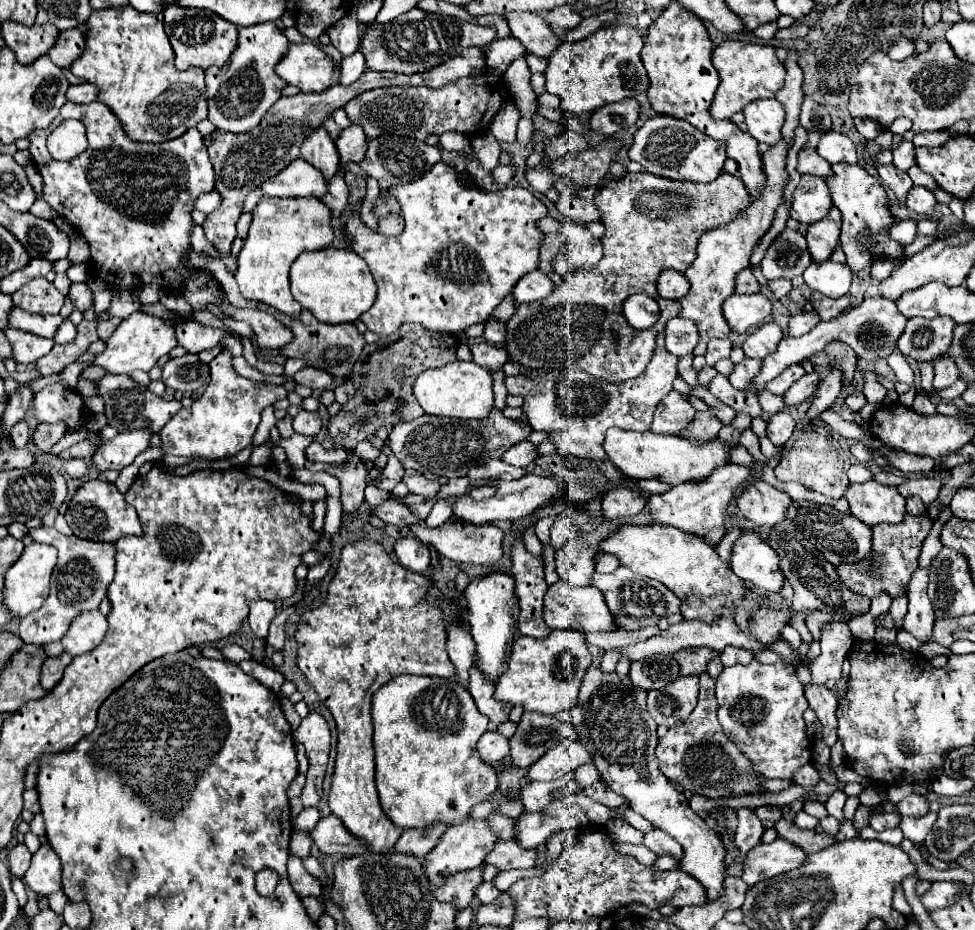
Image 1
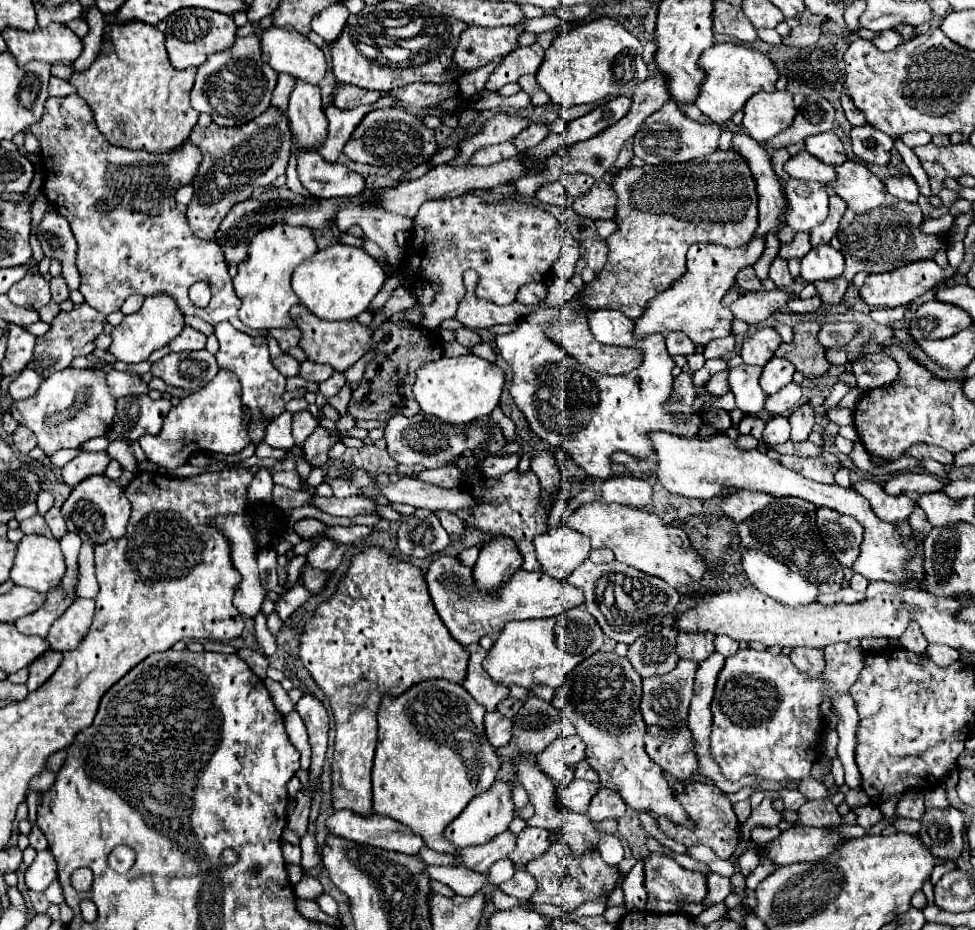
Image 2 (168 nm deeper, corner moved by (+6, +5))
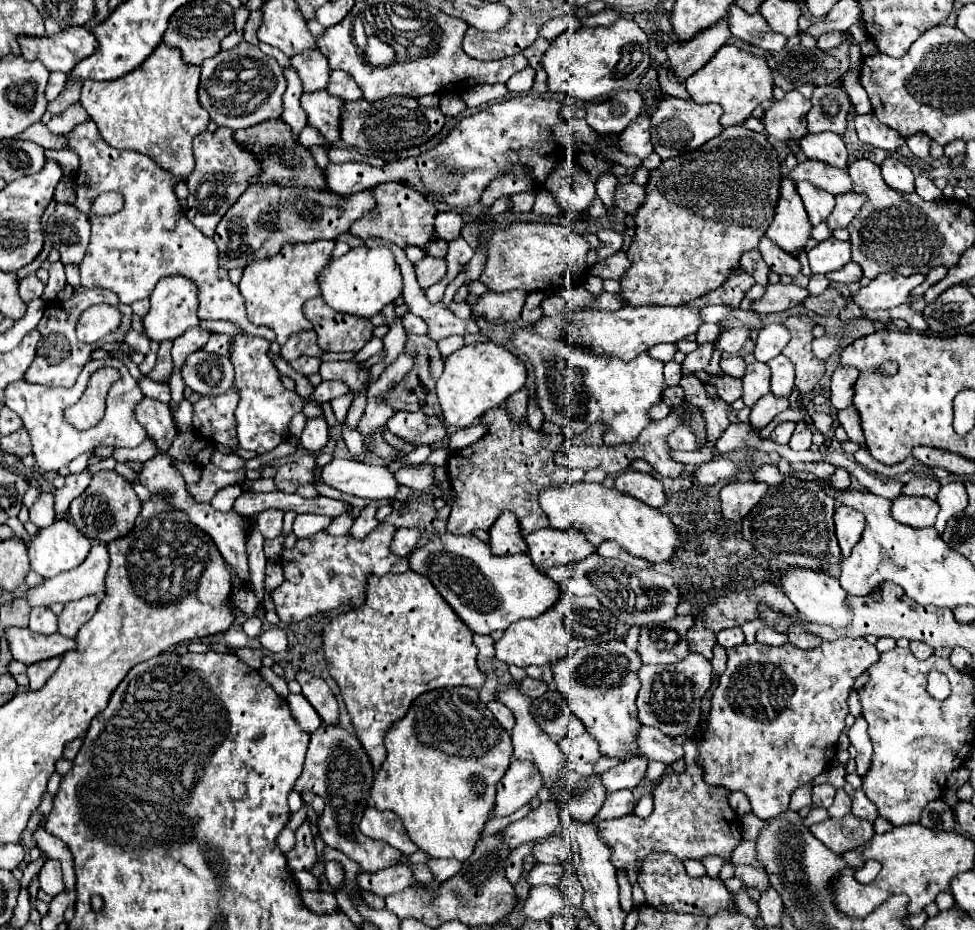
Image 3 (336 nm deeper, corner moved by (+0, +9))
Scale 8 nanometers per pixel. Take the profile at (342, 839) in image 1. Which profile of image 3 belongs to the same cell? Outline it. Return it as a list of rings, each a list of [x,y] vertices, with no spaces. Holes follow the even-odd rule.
[[[368,807],[360,821],[360,831],[372,839],[380,839],[392,845],[406,857],[418,851],[418,847],[410,841],[408,833],[404,831],[404,825],[400,823],[400,817],[394,811],[378,811],[376,807]]]

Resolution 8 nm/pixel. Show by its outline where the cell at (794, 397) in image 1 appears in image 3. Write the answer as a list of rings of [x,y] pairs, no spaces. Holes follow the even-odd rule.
[[[768,393],[764,399],[760,399],[756,403],[756,407],[752,407],[752,413],[750,413],[750,427],[754,431],[760,431],[764,429],[778,413],[786,411],[790,407],[788,399],[776,399],[772,393]]]

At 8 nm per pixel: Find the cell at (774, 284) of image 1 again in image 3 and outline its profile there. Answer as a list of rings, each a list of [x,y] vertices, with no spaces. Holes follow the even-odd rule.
[[[766,235],[760,239],[758,245],[766,265],[778,273],[778,275],[798,275],[800,273],[800,261],[794,255],[788,255],[784,249],[780,249],[772,239],[768,239]]]

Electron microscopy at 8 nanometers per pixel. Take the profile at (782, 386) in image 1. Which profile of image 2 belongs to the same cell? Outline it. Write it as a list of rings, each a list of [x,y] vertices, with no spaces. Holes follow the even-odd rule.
[[[774,357],[774,359],[770,359],[770,363],[764,365],[764,371],[762,371],[762,377],[760,377],[760,387],[768,395],[774,395],[792,381],[794,371],[796,371],[796,367],[790,361]]]

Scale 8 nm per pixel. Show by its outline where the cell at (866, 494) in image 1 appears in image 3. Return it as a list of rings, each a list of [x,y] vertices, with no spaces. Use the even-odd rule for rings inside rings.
[[[900,495],[894,499],[892,505],[892,517],[904,525],[926,529],[932,527],[938,515],[938,503],[928,497],[906,497]]]

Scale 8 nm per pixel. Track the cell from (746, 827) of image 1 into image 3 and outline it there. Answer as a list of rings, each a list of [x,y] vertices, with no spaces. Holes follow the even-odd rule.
[[[840,637],[836,641],[822,641],[820,647],[814,649],[798,649],[792,643],[780,645],[780,647],[772,647],[772,645],[762,645],[762,643],[752,643],[752,645],[740,645],[740,647],[730,647],[728,649],[728,665],[726,671],[720,675],[720,685],[712,697],[712,711],[708,717],[708,727],[702,733],[702,739],[698,741],[698,757],[696,757],[696,765],[702,769],[702,779],[710,785],[716,787],[726,787],[728,791],[742,791],[750,803],[752,803],[752,811],[756,817],[760,819],[770,819],[776,817],[780,811],[788,809],[790,803],[790,795],[794,789],[798,789],[800,785],[810,783],[816,775],[820,775],[826,767],[828,767],[828,759],[834,757],[836,753],[836,741],[840,737],[840,733],[844,731],[844,719],[848,715],[848,693],[852,691],[854,679],[858,675],[862,675],[870,665],[874,665],[880,659],[880,653],[874,645],[870,645],[866,639],[862,637]]]

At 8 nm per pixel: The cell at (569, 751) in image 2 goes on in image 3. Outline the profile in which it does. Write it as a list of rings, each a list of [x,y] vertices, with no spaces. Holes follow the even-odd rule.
[[[584,733],[580,737],[564,737],[560,743],[560,749],[566,757],[568,767],[574,771],[580,771],[582,775],[592,775],[594,773],[594,763],[602,757],[596,739],[590,733]]]

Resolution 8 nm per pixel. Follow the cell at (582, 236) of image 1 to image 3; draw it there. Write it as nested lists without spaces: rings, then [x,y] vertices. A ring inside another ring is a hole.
[[[618,251],[618,253],[614,253],[614,255],[610,255],[610,257],[602,259],[602,261],[598,261],[590,269],[590,273],[596,275],[596,277],[600,277],[600,279],[616,279],[618,281],[628,271],[628,267],[630,267],[630,261],[626,259],[626,253]]]

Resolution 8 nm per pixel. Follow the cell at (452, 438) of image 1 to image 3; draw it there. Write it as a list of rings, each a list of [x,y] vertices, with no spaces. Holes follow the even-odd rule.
[[[396,411],[386,425],[394,435],[414,445],[436,445],[446,435],[444,423],[438,417],[428,417],[424,413]]]

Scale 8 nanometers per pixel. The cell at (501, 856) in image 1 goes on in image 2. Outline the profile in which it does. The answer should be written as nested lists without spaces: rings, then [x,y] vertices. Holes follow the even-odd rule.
[[[526,827],[516,835],[516,849],[510,853],[514,865],[526,865],[528,861],[540,857],[550,847],[548,831],[542,827]]]

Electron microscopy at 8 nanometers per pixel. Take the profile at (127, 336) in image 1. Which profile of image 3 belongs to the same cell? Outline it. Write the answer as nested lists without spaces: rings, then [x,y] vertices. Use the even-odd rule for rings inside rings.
[[[174,275],[174,277],[160,279],[160,283],[156,285],[156,289],[150,297],[150,303],[152,303],[152,307],[150,307],[148,315],[144,317],[144,329],[146,329],[148,339],[152,339],[152,341],[160,343],[164,339],[176,339],[186,329],[196,327],[200,323],[200,319],[196,315],[196,311],[198,311],[198,285],[188,277]]]

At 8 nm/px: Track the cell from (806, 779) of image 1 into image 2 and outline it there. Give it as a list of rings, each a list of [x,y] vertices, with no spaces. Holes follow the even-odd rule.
[[[812,777],[802,779],[798,791],[800,791],[802,795],[806,795],[808,799],[822,799],[822,797],[828,797],[828,789],[826,789],[818,779],[812,779]]]

